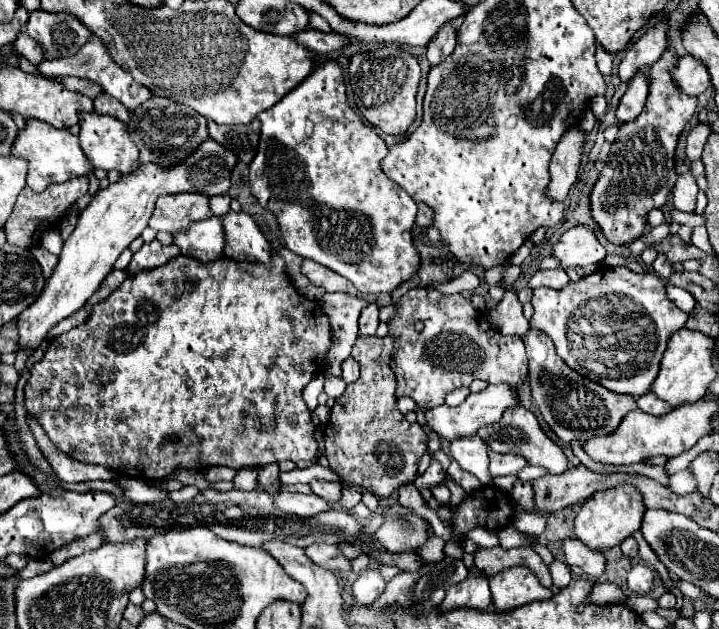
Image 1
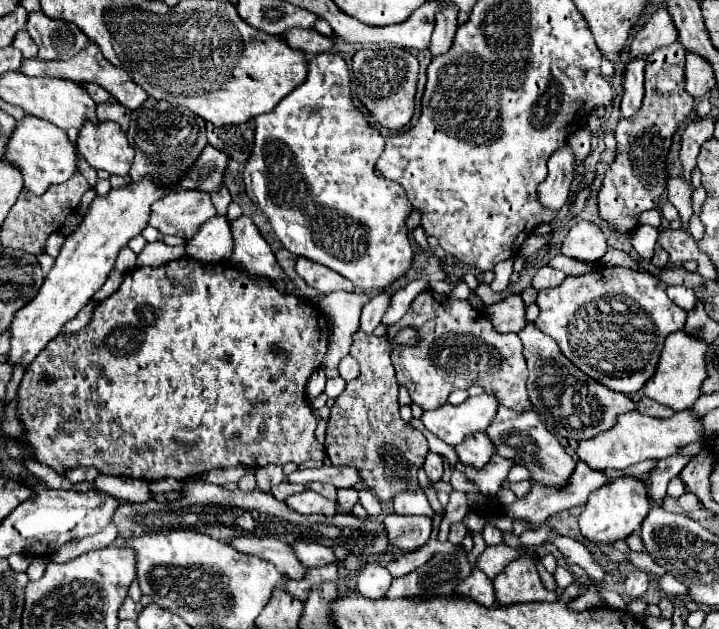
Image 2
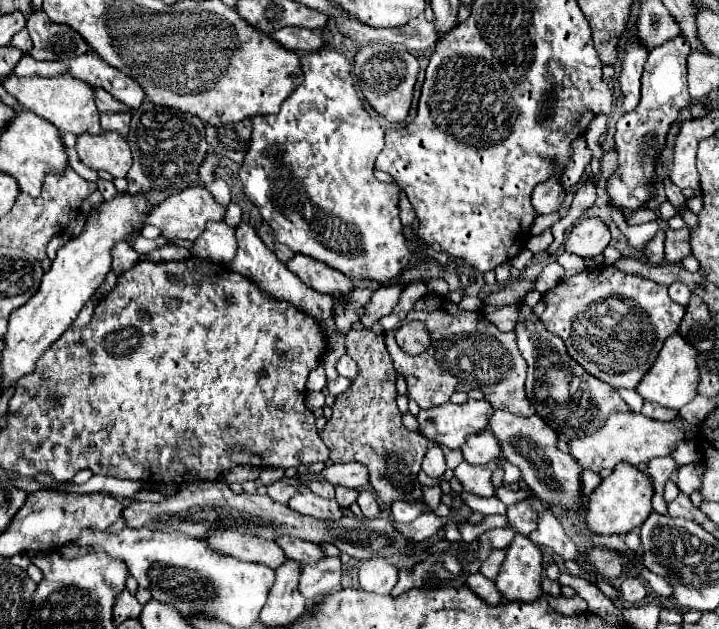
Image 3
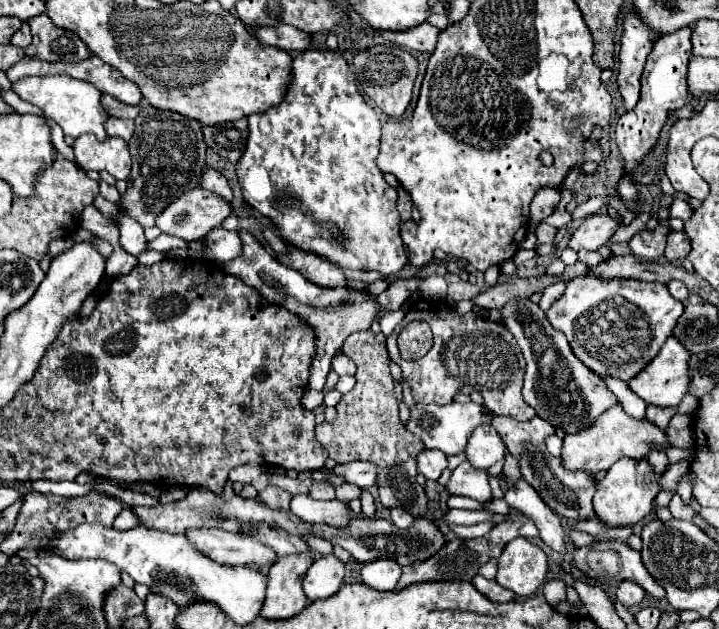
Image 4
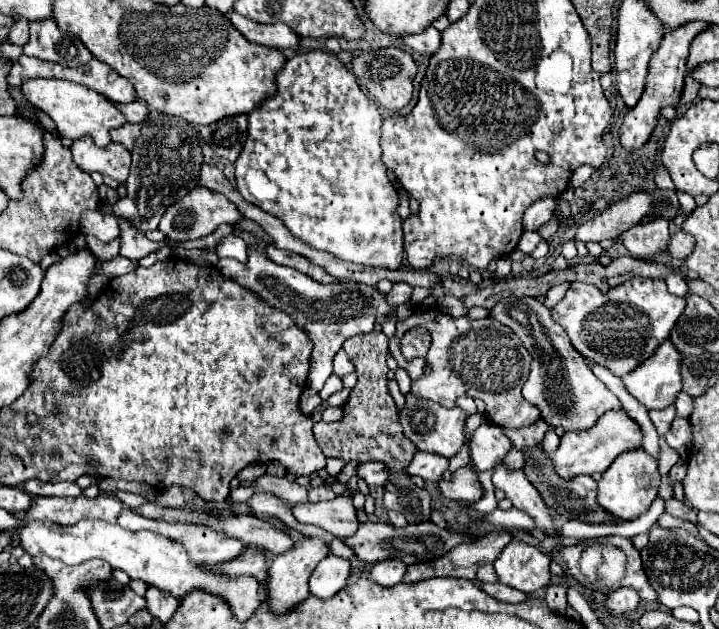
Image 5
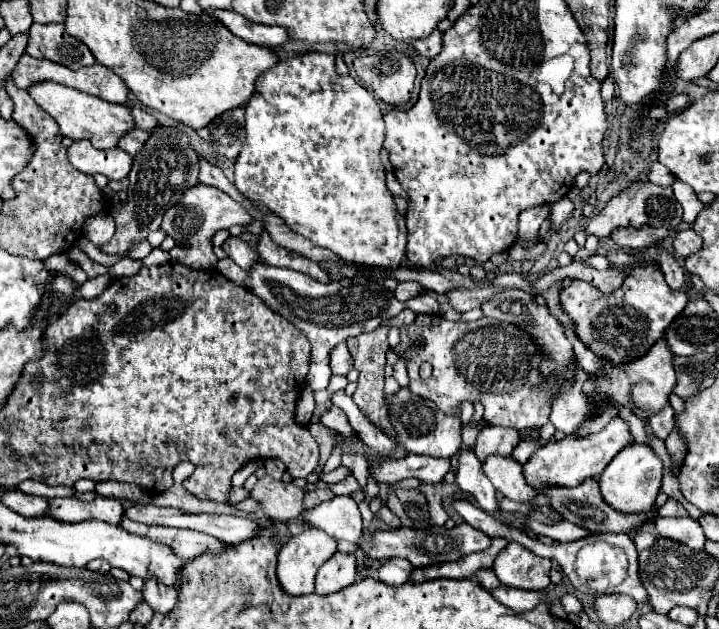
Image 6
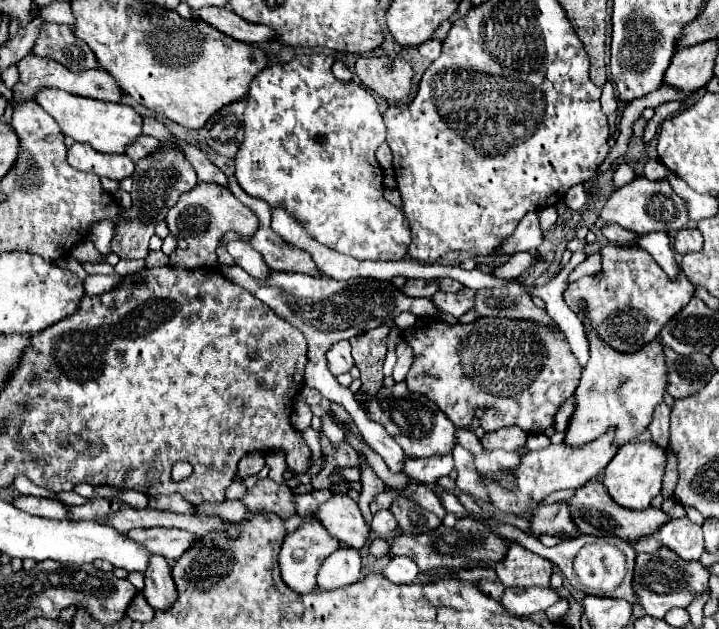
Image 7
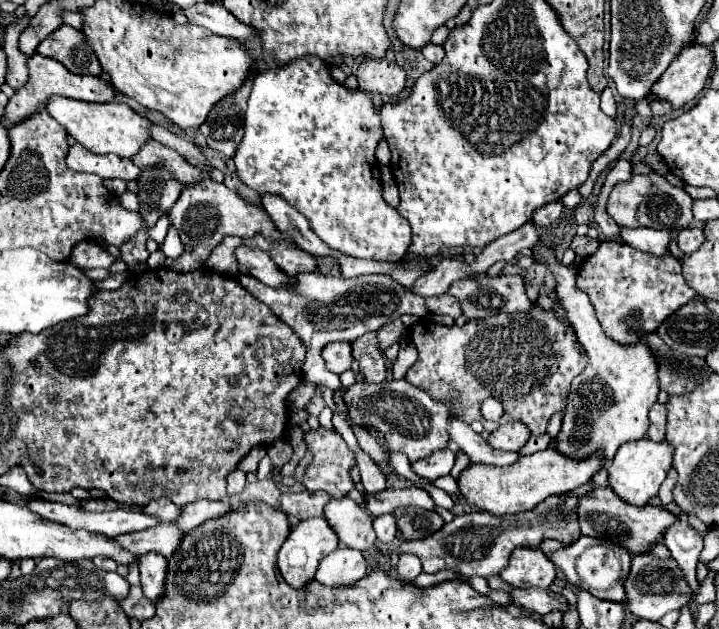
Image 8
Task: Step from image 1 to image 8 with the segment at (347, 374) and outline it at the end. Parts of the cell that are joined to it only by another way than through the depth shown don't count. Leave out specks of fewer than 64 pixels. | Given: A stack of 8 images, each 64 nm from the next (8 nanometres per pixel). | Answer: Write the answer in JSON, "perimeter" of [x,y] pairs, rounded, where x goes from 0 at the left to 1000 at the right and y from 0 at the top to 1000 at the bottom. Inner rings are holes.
{"perimeter":[[[462,544],[453,553],[448,553],[448,569],[453,576],[453,585],[465,595],[476,595],[490,579],[490,560],[484,544]]]}

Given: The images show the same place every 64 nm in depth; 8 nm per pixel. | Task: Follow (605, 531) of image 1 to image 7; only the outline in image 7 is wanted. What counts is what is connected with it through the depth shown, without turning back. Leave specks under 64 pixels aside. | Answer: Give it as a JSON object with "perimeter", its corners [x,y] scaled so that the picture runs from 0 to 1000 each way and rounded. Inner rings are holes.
{"perimeter":[[[873,703],[857,719],[851,734],[843,741],[837,754],[837,769],[843,773],[846,785],[868,808],[896,811],[904,804],[904,795],[918,785],[926,738],[926,712],[918,712],[910,703]]]}

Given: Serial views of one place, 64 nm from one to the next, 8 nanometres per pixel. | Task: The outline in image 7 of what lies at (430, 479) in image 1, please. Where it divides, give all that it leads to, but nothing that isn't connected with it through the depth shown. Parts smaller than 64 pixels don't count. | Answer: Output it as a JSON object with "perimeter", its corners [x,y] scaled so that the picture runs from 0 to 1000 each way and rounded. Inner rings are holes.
{"perimeter":[[[629,722],[601,725],[601,728],[584,728],[584,731],[567,728],[565,757],[576,760],[576,763],[581,763],[587,769],[604,769],[612,757],[626,754],[629,744],[631,744]]]}

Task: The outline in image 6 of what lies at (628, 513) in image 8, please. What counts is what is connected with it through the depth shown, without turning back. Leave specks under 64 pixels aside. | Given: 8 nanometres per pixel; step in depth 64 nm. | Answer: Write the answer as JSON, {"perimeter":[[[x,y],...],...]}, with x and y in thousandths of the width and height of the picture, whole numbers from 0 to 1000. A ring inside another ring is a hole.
{"perimeter":[[[818,760],[812,763],[807,773],[801,776],[773,776],[768,782],[757,782],[759,789],[765,789],[765,808],[779,814],[784,827],[823,846],[823,849],[837,849],[837,846],[865,846],[865,849],[879,849],[893,843],[898,833],[910,833],[915,817],[910,811],[904,814],[893,814],[893,817],[868,817],[868,814],[857,814],[854,808],[848,808],[840,792],[834,789],[834,773],[832,763]]]}

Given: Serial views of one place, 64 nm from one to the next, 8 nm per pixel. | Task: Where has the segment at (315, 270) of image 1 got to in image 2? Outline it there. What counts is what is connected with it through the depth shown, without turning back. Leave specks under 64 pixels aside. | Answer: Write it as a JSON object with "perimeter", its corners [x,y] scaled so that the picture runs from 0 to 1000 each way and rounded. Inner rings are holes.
{"perimeter":[[[414,410],[409,429],[431,458],[439,458],[445,467],[459,467],[467,461],[484,461],[484,464],[492,461],[492,452],[484,448],[478,439],[428,410]]]}

